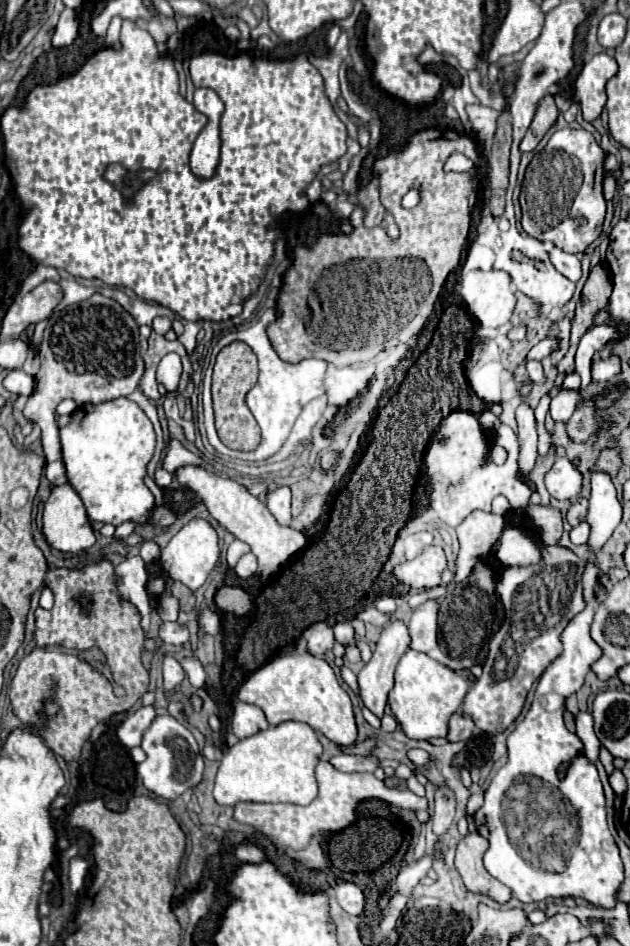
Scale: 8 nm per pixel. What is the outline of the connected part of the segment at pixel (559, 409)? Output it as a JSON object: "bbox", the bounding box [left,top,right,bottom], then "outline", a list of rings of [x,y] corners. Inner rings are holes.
{"bbox":[549,389,584,421],"outline":[[[560,389],[556,397],[552,398],[549,412],[554,421],[568,421],[572,413],[584,403],[584,397],[580,391],[572,389]]]}

